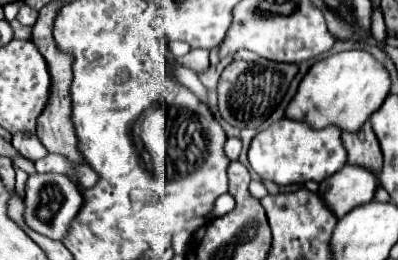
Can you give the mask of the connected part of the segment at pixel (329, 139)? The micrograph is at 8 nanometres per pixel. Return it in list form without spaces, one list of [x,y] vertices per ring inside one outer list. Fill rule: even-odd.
[[[281,118],[279,122],[273,122],[269,128],[259,132],[251,140],[247,156],[251,170],[255,170],[261,180],[271,180],[279,186],[303,184],[307,180],[321,182],[347,164],[347,150],[343,146],[339,126],[331,124],[315,130],[307,122],[291,118]]]

